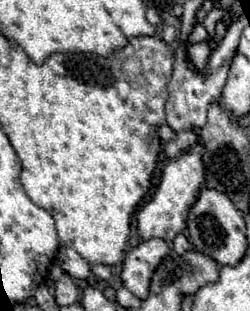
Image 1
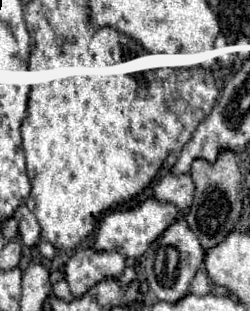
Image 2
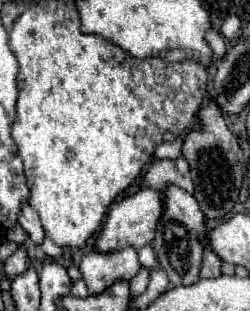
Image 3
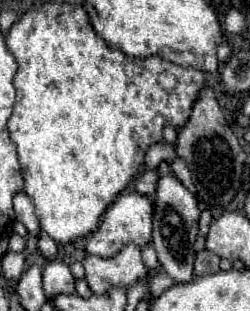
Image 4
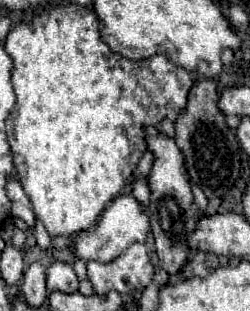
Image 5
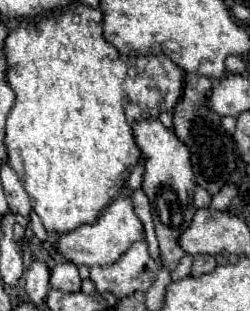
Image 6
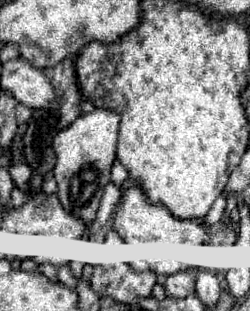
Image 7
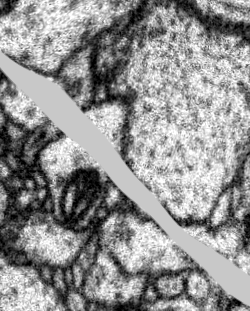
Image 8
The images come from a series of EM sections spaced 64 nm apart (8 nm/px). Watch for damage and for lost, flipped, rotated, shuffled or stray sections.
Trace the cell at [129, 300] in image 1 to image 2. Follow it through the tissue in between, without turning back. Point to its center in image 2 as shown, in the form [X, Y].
[60, 289]

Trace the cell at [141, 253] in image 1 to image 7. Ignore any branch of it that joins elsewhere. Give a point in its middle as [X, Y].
[112, 277]

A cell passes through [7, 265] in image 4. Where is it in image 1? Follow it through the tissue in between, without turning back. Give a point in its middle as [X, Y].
[66, 293]

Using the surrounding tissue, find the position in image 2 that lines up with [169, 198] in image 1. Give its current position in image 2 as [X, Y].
[146, 225]

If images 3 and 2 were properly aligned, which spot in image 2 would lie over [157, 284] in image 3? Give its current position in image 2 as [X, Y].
[142, 293]

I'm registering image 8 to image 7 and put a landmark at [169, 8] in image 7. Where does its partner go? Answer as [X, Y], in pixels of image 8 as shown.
[177, 10]

